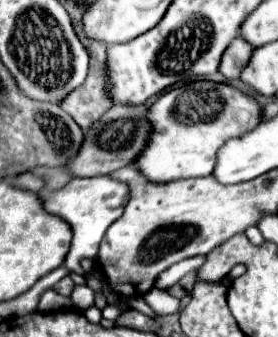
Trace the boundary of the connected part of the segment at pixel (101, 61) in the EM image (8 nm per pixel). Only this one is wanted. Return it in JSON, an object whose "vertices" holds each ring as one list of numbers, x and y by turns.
{"vertices":[[83,33,79,37,91,57,89,77,85,79,85,83,81,87,77,87,73,93,69,93,63,99,61,109,65,113,69,113,75,119,75,123,85,131,95,121,99,121,101,115,115,105,115,101,107,93,107,81,109,81,107,65,105,65,107,45,101,41,93,41,89,37,85,37]]}

